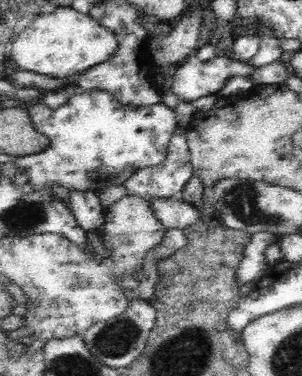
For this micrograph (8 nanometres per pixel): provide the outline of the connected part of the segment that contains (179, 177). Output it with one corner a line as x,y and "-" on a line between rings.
179,124
171,133
171,140
167,144
167,158
149,168
143,168
133,174
123,186
126,188
126,194
133,197
154,196
154,198
171,198
177,197
187,186
189,179
194,176
194,167
190,162
190,149
188,148
187,127

